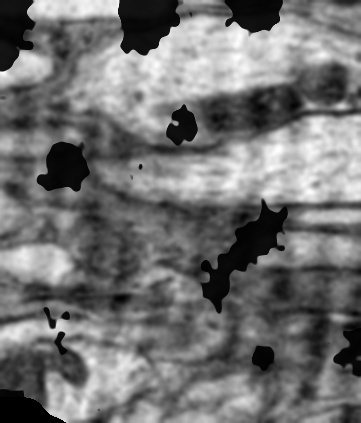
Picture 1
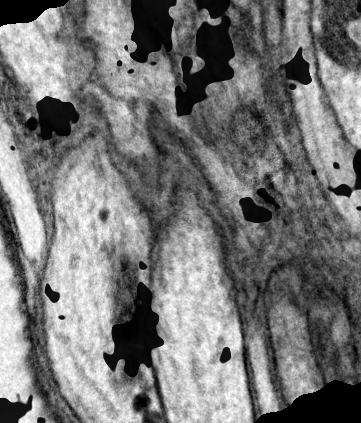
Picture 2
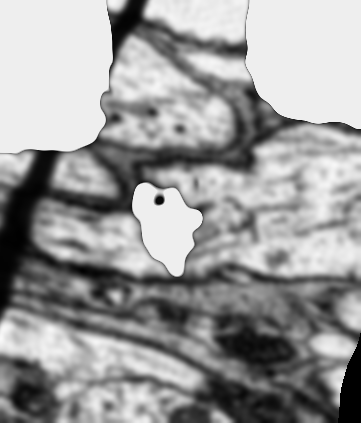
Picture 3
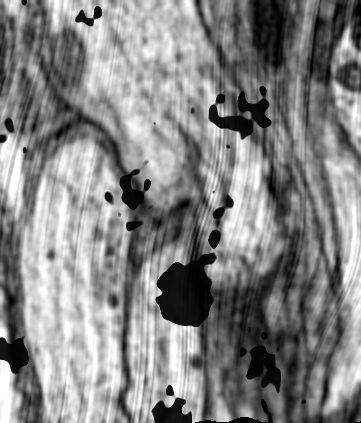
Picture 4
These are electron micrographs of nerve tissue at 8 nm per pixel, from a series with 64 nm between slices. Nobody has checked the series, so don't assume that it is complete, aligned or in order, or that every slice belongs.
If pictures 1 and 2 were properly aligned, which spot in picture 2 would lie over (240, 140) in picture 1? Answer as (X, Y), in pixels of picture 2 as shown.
(148, 275)

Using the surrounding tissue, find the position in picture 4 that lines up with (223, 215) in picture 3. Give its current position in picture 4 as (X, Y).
(169, 100)

